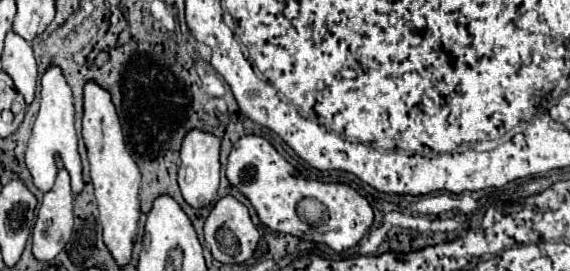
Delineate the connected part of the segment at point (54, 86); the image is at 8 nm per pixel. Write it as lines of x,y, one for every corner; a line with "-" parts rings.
49,67
49,71
41,79
41,109
37,113
37,119
33,123
33,131
25,149
25,165
33,177
33,183
39,191
47,193
57,177
57,165
55,157
61,157
63,167
67,169
71,177
71,191
73,195
79,195
83,191
83,167
81,157
77,151
77,133
75,133
75,109
73,109
73,95
71,87
65,83
65,77
61,75
59,67

